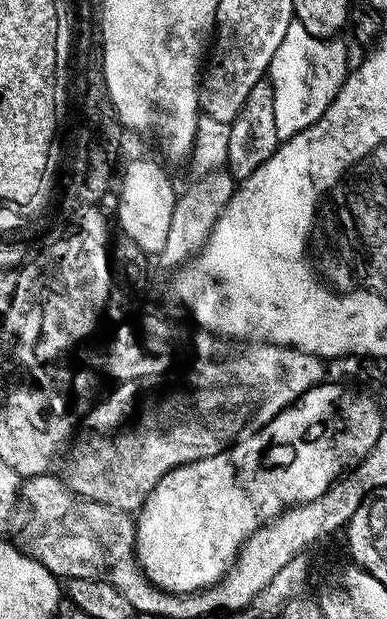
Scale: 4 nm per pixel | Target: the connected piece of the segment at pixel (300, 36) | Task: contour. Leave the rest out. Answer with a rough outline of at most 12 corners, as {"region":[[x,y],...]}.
{"region":[[295,21],[266,76],[281,141],[314,125],[350,70],[340,37]]}

